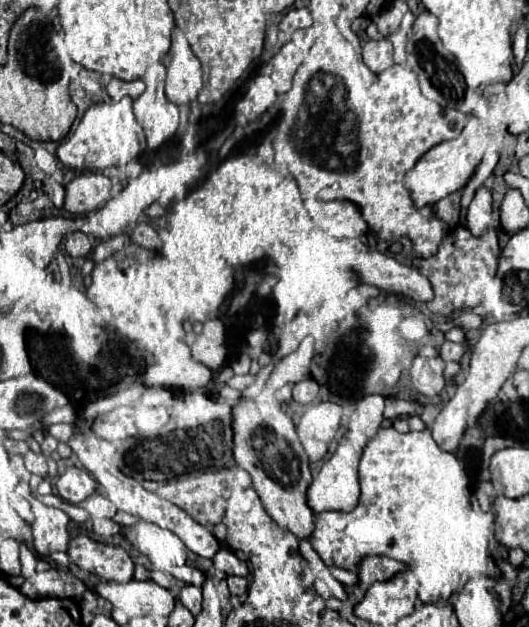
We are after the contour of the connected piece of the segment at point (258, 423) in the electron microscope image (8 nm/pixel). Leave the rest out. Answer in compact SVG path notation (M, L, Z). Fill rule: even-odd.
M240 398L232 410L234 428L234 460L252 476L256 490L268 516L282 528L290 530L298 540L308 540L314 532L316 512L308 504L308 488L312 482L310 462L294 432L292 418L278 406L262 408L252 400Z

